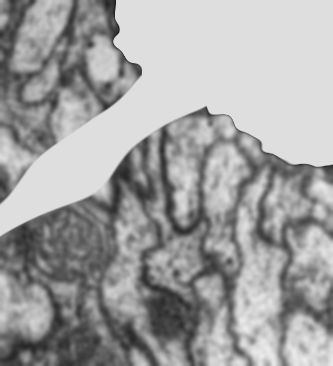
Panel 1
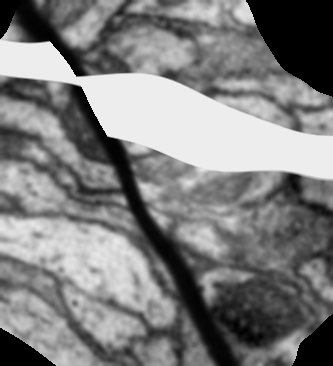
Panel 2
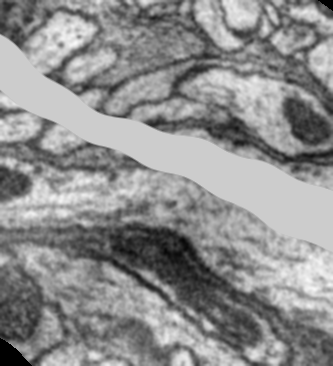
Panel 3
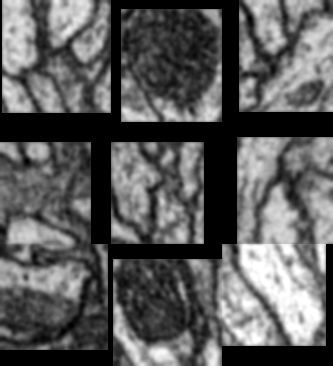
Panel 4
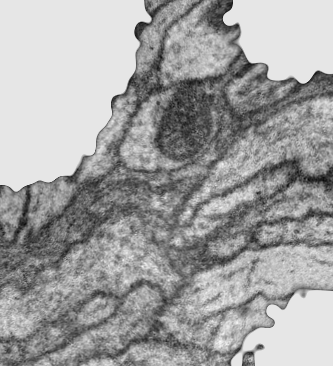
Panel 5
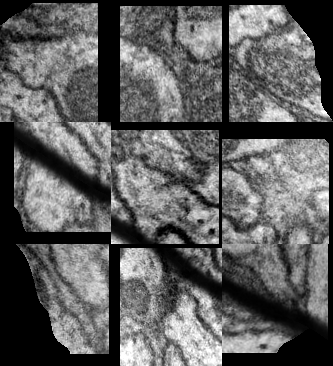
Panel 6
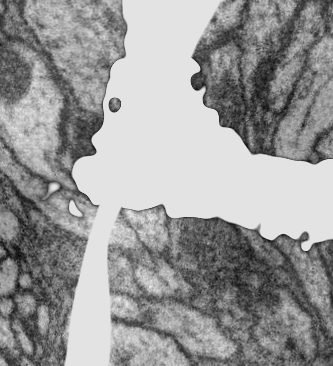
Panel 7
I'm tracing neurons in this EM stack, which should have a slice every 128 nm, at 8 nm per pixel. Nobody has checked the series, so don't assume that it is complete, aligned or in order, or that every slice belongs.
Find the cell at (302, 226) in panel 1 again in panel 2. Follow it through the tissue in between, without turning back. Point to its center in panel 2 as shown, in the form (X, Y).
(111, 330)

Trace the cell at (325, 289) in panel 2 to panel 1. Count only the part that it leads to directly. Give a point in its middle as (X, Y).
(40, 87)

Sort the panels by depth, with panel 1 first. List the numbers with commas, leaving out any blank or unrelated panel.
1, 6, 4, 2, 5, 7, 3

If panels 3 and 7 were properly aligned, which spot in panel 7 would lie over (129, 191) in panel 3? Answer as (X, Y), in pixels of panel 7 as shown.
(192, 222)

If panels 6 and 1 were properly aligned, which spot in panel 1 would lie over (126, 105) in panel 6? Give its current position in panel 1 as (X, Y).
(153, 308)

